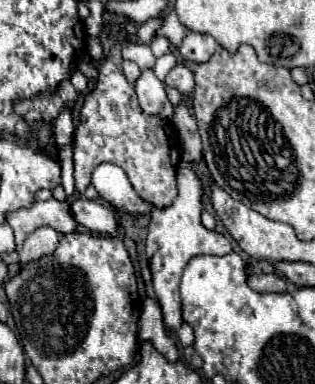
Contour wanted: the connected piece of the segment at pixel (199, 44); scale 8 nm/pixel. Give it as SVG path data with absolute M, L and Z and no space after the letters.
M188 32L182 40L180 46L180 54L190 60L190 62L206 62L214 50L216 50L218 42L210 36L210 34L198 34L198 32Z

